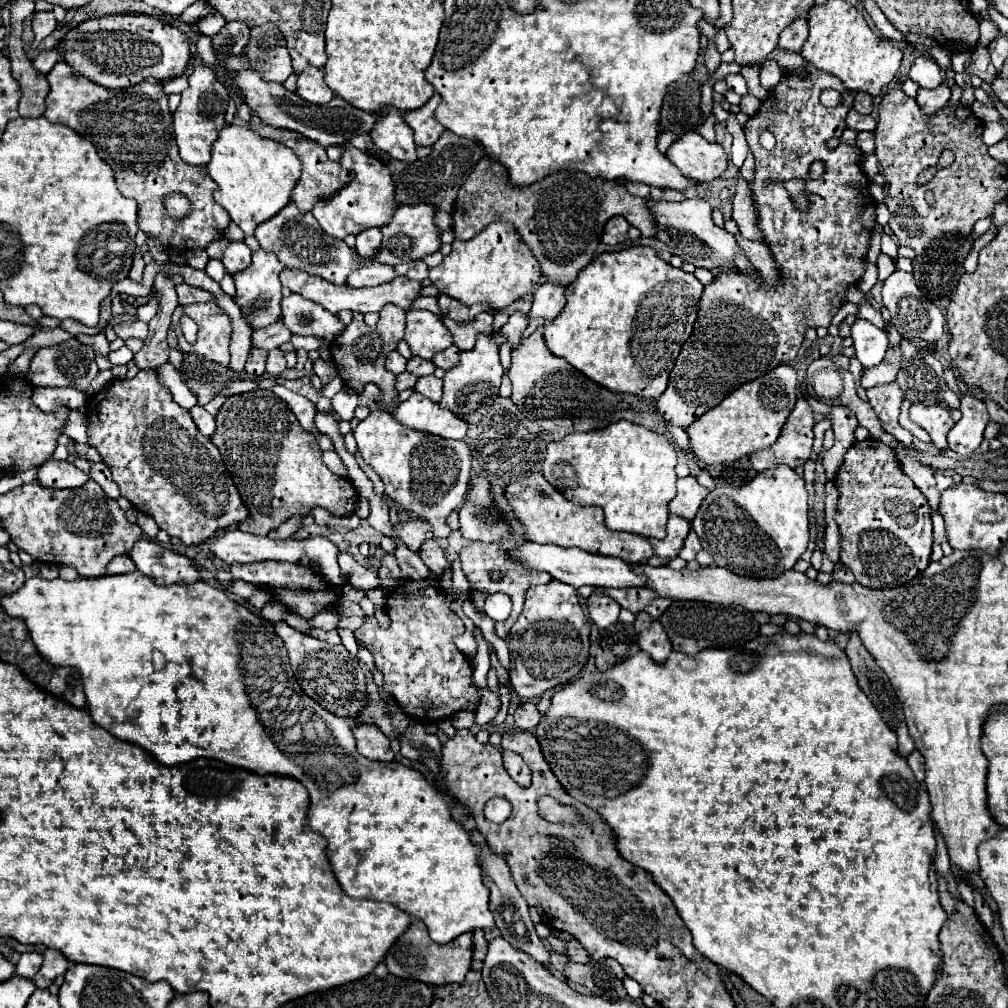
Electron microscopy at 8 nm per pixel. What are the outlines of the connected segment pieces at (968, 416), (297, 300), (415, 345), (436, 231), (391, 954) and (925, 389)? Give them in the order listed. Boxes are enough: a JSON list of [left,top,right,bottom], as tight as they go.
[[947,395,989,455],[281,295,345,339],[405,309,453,359],[375,203,441,265],[385,919,473,987],[897,339,951,403]]

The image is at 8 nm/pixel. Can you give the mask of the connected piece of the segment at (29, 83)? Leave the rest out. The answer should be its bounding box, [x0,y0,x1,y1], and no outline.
[7,37,49,117]

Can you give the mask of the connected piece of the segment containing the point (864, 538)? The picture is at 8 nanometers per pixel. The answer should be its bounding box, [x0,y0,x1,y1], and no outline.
[835,437,931,589]

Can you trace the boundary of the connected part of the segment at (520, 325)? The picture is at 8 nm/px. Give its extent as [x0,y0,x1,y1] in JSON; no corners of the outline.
[501,311,529,347]

